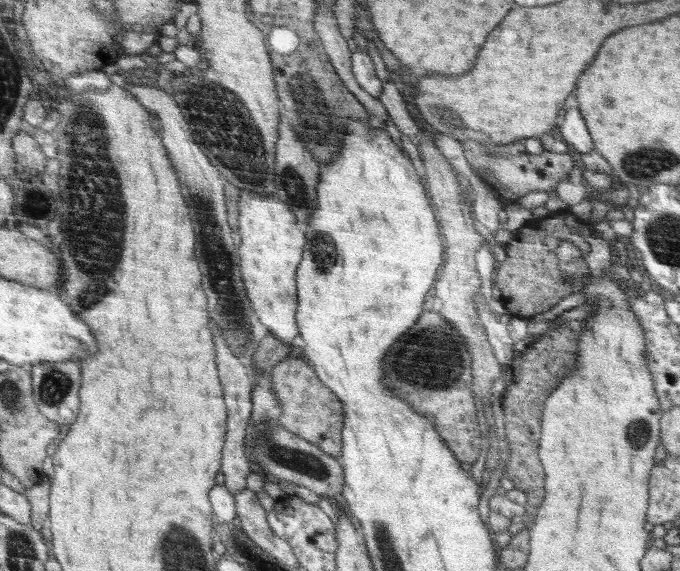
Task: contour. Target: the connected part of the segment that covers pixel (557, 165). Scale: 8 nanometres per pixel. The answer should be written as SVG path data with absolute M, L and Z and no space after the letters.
M465 140L461 141L463 151L468 161L468 164L473 169L474 173L482 173L488 171L493 174L494 178L506 189L512 192L516 199L526 196L528 193L536 191L552 191L562 190L564 180L573 167L578 164L575 152L568 153L552 153L550 151L543 151L541 154L533 155L530 153L510 154L507 153L503 157L495 157L488 155L489 147L484 143Z

